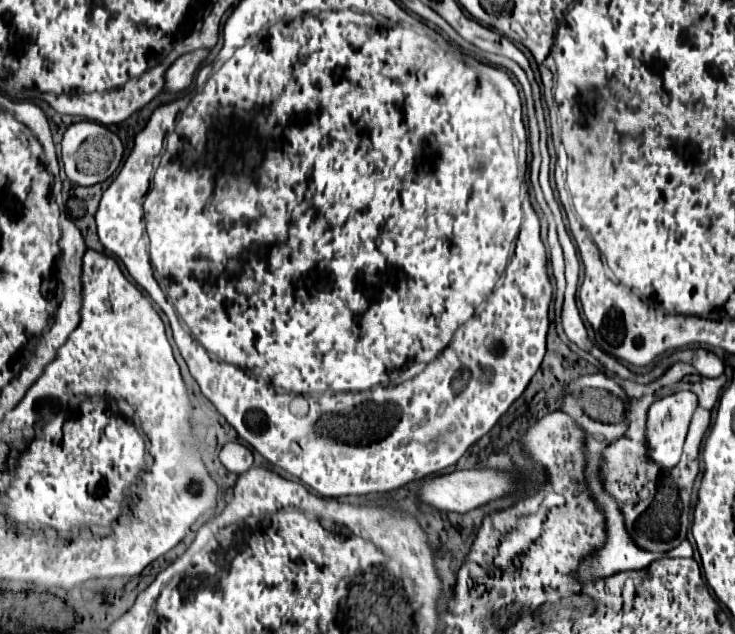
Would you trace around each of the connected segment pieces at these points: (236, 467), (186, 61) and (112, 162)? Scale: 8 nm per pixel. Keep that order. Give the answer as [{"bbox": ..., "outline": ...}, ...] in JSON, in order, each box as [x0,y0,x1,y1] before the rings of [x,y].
[{"bbox":[220,443,254,475],"outline":[[[226,443],[222,447],[222,451],[220,451],[220,461],[228,471],[240,475],[240,473],[244,473],[244,471],[248,471],[252,467],[254,459],[252,459],[252,451],[246,445]]]},{"bbox":[166,49,210,91],"outline":[[[198,49],[196,53],[186,53],[178,57],[172,67],[166,71],[166,87],[168,91],[182,91],[186,89],[192,79],[196,69],[202,65],[202,61],[210,55],[210,49]]]},{"bbox":[62,121,124,185],"outline":[[[80,121],[74,123],[66,133],[64,133],[64,141],[62,141],[62,161],[64,161],[64,169],[66,175],[72,183],[78,185],[96,185],[100,181],[106,181],[120,165],[124,149],[122,149],[122,141],[116,133],[112,133],[110,129],[106,129],[104,125],[98,125],[94,121]]]}]

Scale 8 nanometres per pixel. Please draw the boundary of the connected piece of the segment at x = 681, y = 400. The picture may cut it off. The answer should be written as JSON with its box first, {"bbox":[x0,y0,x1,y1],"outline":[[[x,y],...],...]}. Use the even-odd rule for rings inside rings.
{"bbox":[646,391,698,469],"outline":[[[678,391],[674,395],[668,395],[664,399],[658,399],[652,403],[648,411],[648,423],[646,423],[646,437],[650,443],[650,457],[662,467],[670,469],[680,461],[682,455],[682,445],[688,433],[690,419],[698,407],[698,397],[692,391]]]}

